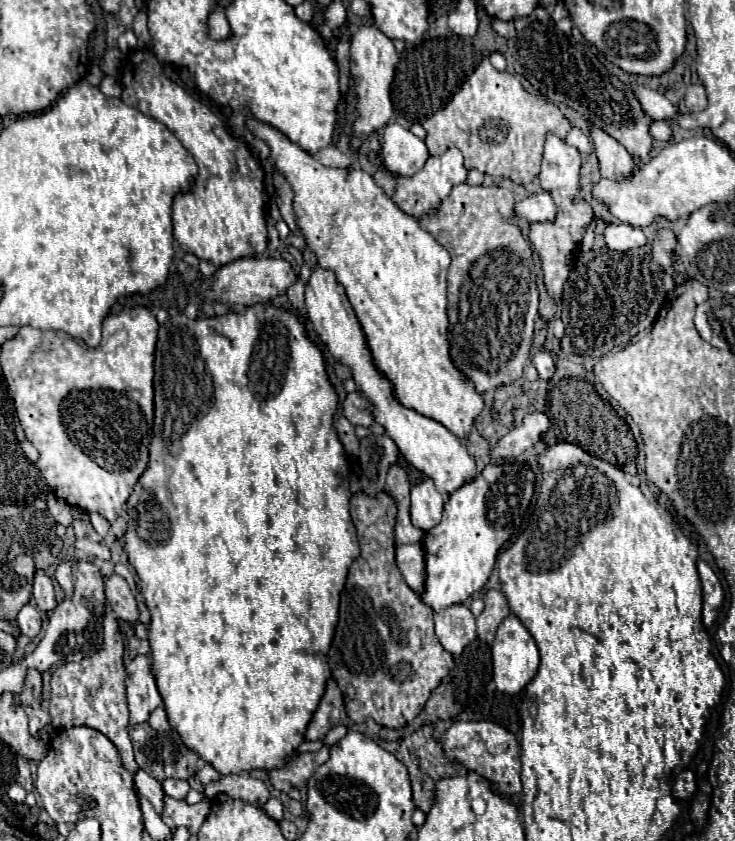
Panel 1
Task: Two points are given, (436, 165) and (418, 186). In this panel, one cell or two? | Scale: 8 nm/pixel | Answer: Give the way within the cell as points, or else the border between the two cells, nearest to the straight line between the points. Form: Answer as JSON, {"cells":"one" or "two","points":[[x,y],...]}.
{"cells":"one","points":[[425,187]]}

